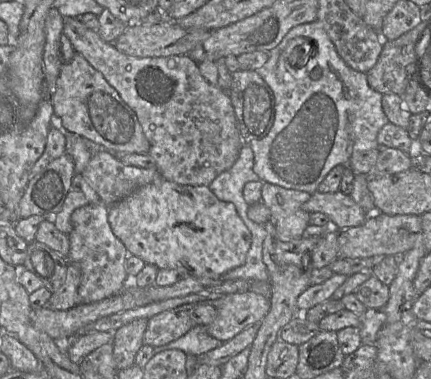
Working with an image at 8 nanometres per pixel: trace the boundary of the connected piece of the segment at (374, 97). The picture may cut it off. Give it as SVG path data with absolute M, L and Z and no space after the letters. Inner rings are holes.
M318 21L300 24L288 31L282 41L269 52L266 63L257 70L269 85L274 95L274 123L266 136L244 143L234 165L218 175L209 185L218 199L233 203L239 216L251 232L252 242L243 265L230 270L224 278L244 279L251 283L249 291L262 294L270 299L270 277L263 261L264 241L267 236L265 227L248 216L249 204L243 196L247 182L261 180L263 183L279 185L286 189L304 191L309 194L317 192L318 186L332 168L347 165L354 153L379 148L377 135L389 122L382 108L383 94L372 89L365 73L350 68L337 53L334 44ZM294 38L303 38L305 43L313 46L312 52L306 53L304 45L288 52L289 42Z

